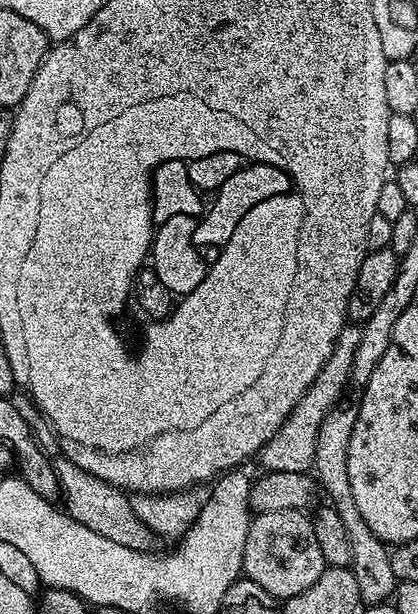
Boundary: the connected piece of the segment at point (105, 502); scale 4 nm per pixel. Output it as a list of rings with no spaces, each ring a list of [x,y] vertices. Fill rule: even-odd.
[[[58,457],[53,462],[53,471],[57,474],[57,482],[61,485],[60,497],[65,498],[63,509],[69,517],[79,524],[91,528],[91,532],[99,532],[99,536],[107,536],[107,540],[115,540],[115,544],[123,544],[132,550],[152,551],[155,534],[144,526],[133,514],[133,503],[116,486],[101,481],[77,467],[69,458]]]

